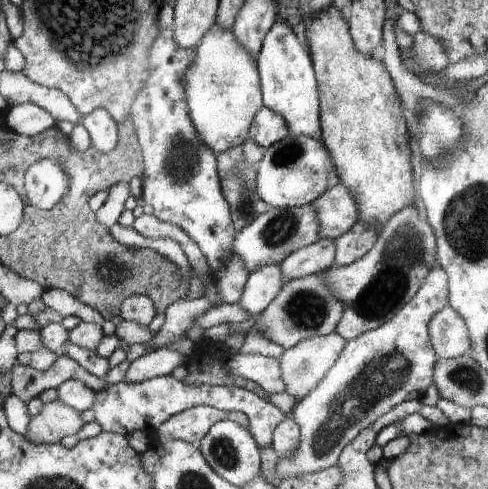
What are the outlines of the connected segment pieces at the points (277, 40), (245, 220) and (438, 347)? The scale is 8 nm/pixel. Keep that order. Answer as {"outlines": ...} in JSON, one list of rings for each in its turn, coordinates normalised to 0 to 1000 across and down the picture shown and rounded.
{"outlines":[[[[564,47],[545,70],[525,141],[535,170],[539,219],[568,231],[590,262],[592,278],[627,280],[658,290],[654,190],[637,112],[623,104],[596,47]]],[[[477,301],[443,323],[455,399],[473,423],[473,450],[488,472],[557,421],[533,407],[525,391],[523,348],[500,329],[490,301]]],[[[920,624],[887,642],[875,675],[881,706],[898,734],[930,734],[961,718],[951,654]]]]}

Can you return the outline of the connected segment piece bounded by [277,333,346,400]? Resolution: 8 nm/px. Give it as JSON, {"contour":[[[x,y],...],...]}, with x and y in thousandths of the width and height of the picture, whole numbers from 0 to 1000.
{"contour":[[[691,681],[660,689],[641,689],[615,699],[598,714],[588,714],[568,736],[572,742],[576,781],[584,798],[607,818],[625,814],[680,755],[697,730],[709,697]]]}

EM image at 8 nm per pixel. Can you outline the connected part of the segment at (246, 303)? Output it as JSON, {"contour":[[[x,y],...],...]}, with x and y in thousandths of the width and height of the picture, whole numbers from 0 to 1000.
{"contour":[[[572,540],[537,544],[510,560],[486,622],[523,650],[566,609],[580,581]]]}

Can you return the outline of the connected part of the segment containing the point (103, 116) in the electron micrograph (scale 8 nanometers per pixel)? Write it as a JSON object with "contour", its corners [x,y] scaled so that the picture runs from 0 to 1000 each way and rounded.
{"contour":[[[193,225],[170,241],[168,254],[180,270],[186,297],[201,309],[225,311],[236,303],[240,252],[217,225]]]}

